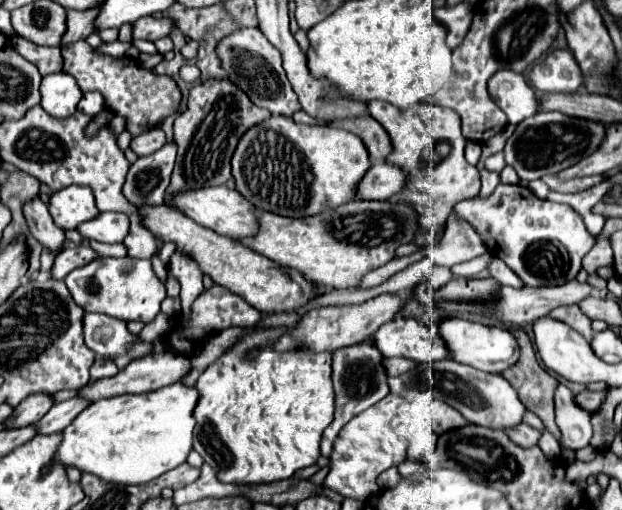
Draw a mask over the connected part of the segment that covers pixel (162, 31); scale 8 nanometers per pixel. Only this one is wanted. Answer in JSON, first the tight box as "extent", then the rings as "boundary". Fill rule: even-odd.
{"extent":[134,17,174,41],"boundary":[[[142,17],[134,23],[134,39],[148,39],[148,41],[156,41],[160,37],[170,35],[174,29],[174,21],[170,17]]]}

